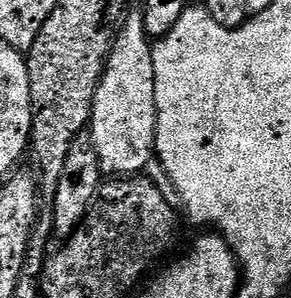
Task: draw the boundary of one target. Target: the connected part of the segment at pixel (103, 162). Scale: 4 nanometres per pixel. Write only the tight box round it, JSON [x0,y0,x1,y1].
[88,46,156,177]

